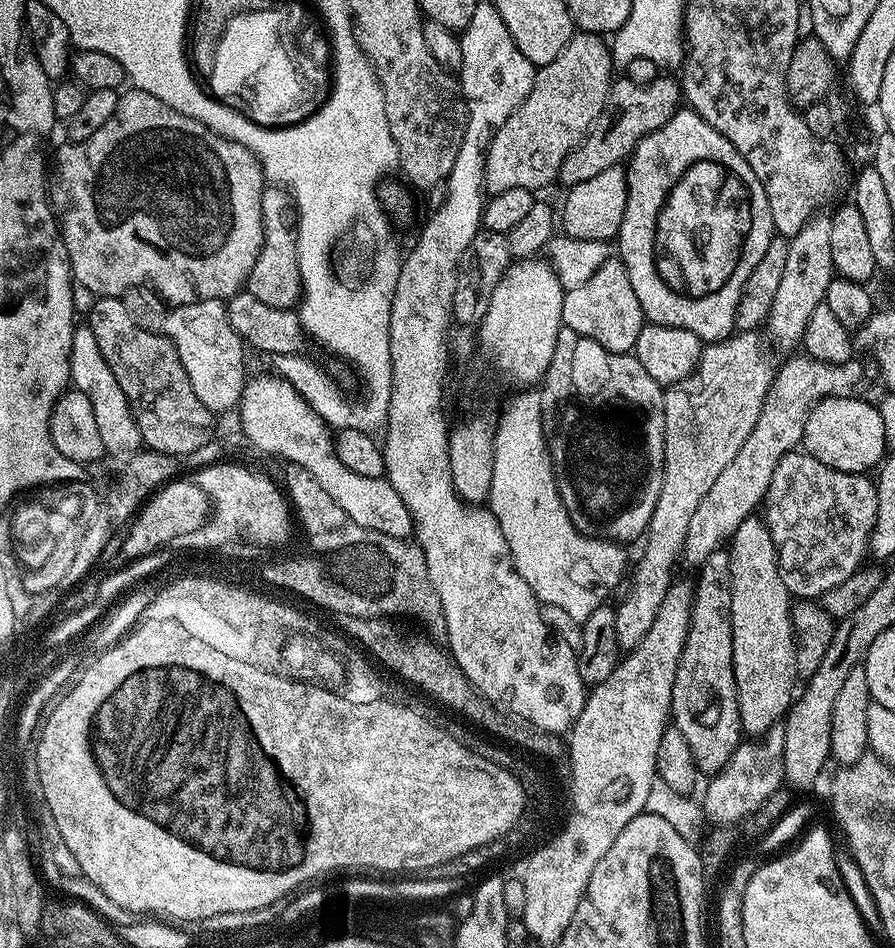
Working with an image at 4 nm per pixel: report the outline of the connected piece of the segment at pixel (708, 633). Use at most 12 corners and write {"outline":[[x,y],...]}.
{"outline":[[727,559],[699,565],[670,720],[699,771],[742,743]]}

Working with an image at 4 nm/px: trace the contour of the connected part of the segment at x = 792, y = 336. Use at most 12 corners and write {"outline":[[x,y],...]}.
{"outline":[[831,219],[788,240],[786,270],[766,329],[801,343],[834,278]]}

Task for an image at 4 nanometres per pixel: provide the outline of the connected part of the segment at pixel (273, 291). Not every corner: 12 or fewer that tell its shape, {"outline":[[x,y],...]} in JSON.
{"outline":[[283,187],[262,194],[264,244],[246,290],[266,306],[301,299],[298,208]]}

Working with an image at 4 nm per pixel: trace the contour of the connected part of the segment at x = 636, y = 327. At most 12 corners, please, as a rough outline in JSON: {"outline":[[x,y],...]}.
{"outline":[[609,258],[564,293],[563,327],[631,353],[645,323],[626,266]]}

